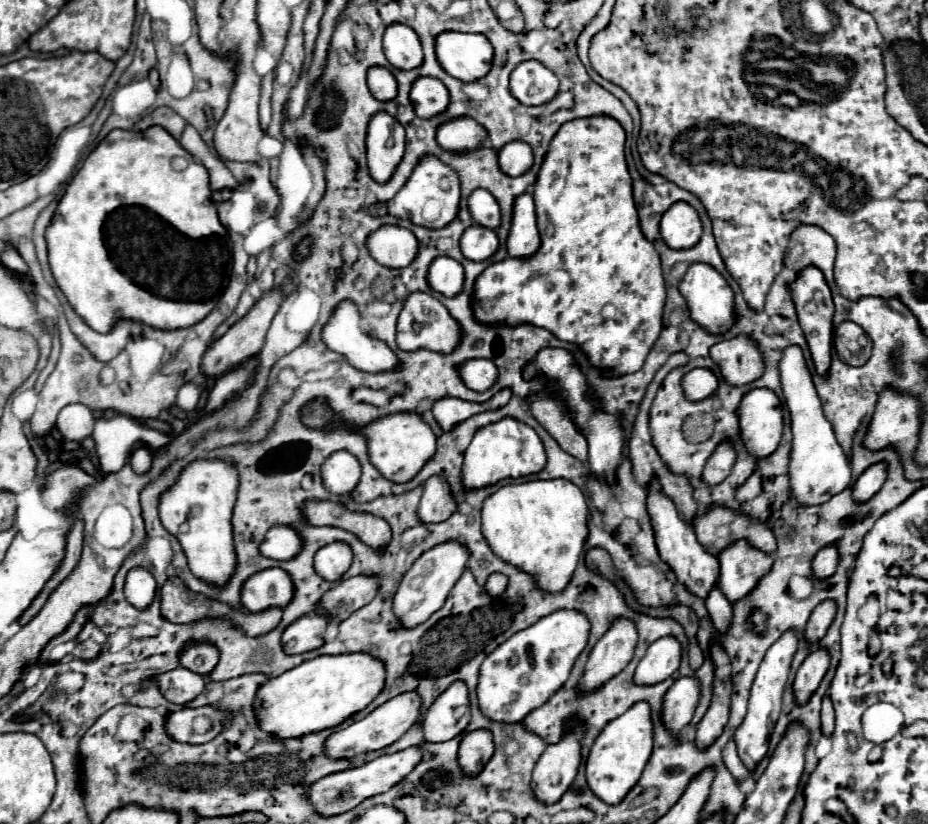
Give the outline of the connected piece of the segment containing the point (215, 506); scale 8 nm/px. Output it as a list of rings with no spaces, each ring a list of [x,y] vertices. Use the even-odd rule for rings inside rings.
[[[194,459],[192,463],[188,463],[182,469],[176,483],[160,495],[158,515],[160,515],[160,521],[162,521],[164,529],[180,541],[180,547],[182,547],[186,559],[188,559],[190,571],[206,583],[218,583],[218,585],[226,583],[226,579],[234,573],[234,567],[236,567],[234,545],[232,545],[234,543],[232,541],[232,527],[230,527],[232,507],[236,503],[236,491],[238,491],[238,471],[236,471],[234,463],[230,463],[226,459]],[[184,521],[190,523],[190,531],[186,535],[178,533],[178,527]]]

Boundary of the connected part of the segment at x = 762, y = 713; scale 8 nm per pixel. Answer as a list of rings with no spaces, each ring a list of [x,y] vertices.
[[[788,629],[764,655],[760,669],[756,673],[752,691],[750,691],[750,699],[748,699],[748,713],[742,721],[742,725],[736,729],[734,733],[734,741],[738,747],[738,755],[742,759],[742,763],[752,771],[758,761],[766,755],[768,751],[768,737],[778,721],[780,715],[780,707],[782,707],[782,693],[784,693],[784,685],[788,681],[788,673],[790,673],[790,663],[792,657],[798,649],[798,635],[794,629]]]

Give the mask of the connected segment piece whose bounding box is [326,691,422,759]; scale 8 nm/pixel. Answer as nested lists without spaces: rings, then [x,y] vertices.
[[[416,691],[400,693],[400,695],[392,697],[390,701],[382,703],[380,707],[376,707],[364,719],[352,723],[346,729],[340,729],[340,731],[332,733],[330,739],[326,741],[326,753],[330,757],[338,759],[338,757],[354,757],[358,753],[368,753],[368,751],[376,751],[376,749],[384,749],[390,743],[398,741],[420,719],[420,709],[422,709],[422,699],[420,699],[420,695]]]

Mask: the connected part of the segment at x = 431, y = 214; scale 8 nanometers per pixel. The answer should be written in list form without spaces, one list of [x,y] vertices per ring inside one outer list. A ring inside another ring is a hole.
[[[424,155],[416,163],[416,167],[414,167],[412,175],[408,177],[408,181],[404,183],[404,187],[388,203],[388,213],[396,215],[400,219],[410,219],[412,223],[418,223],[418,225],[424,225],[430,229],[440,229],[454,219],[454,215],[458,213],[458,203],[460,203],[458,173],[450,165],[442,163],[438,157]]]

